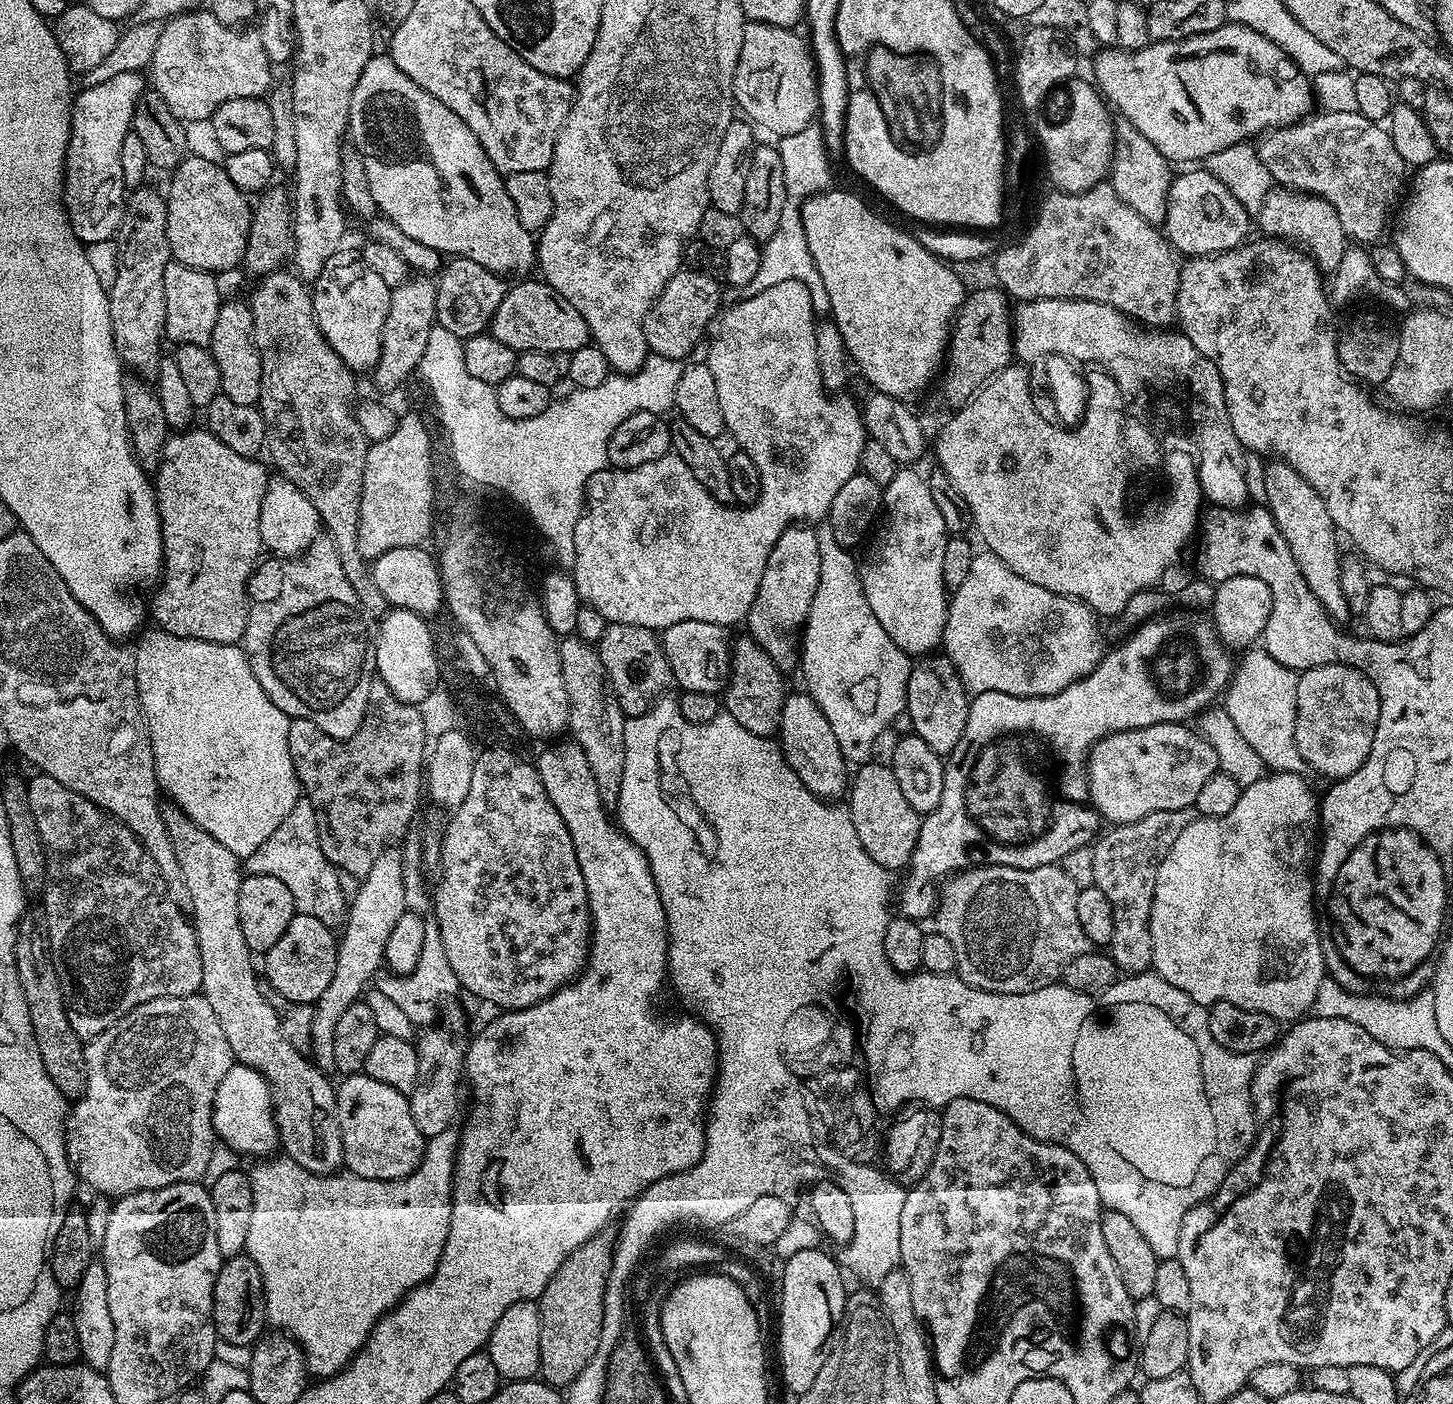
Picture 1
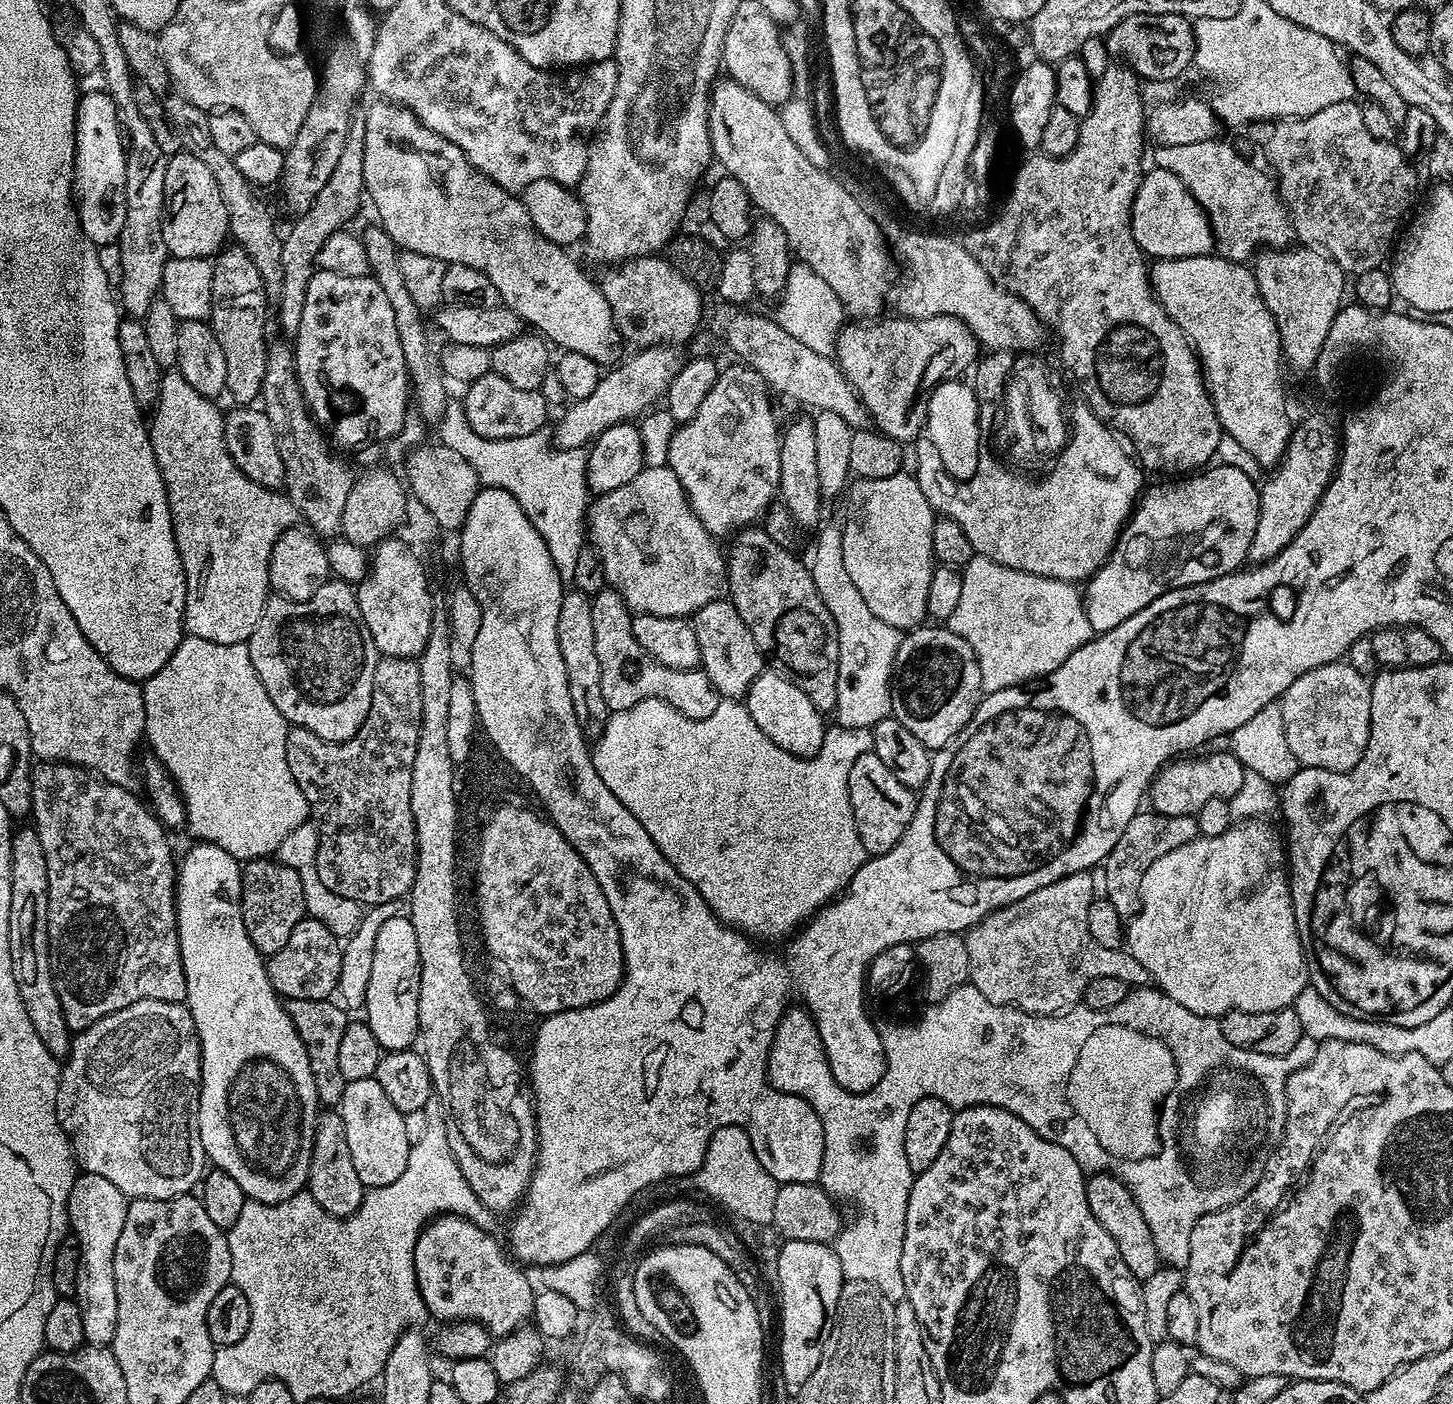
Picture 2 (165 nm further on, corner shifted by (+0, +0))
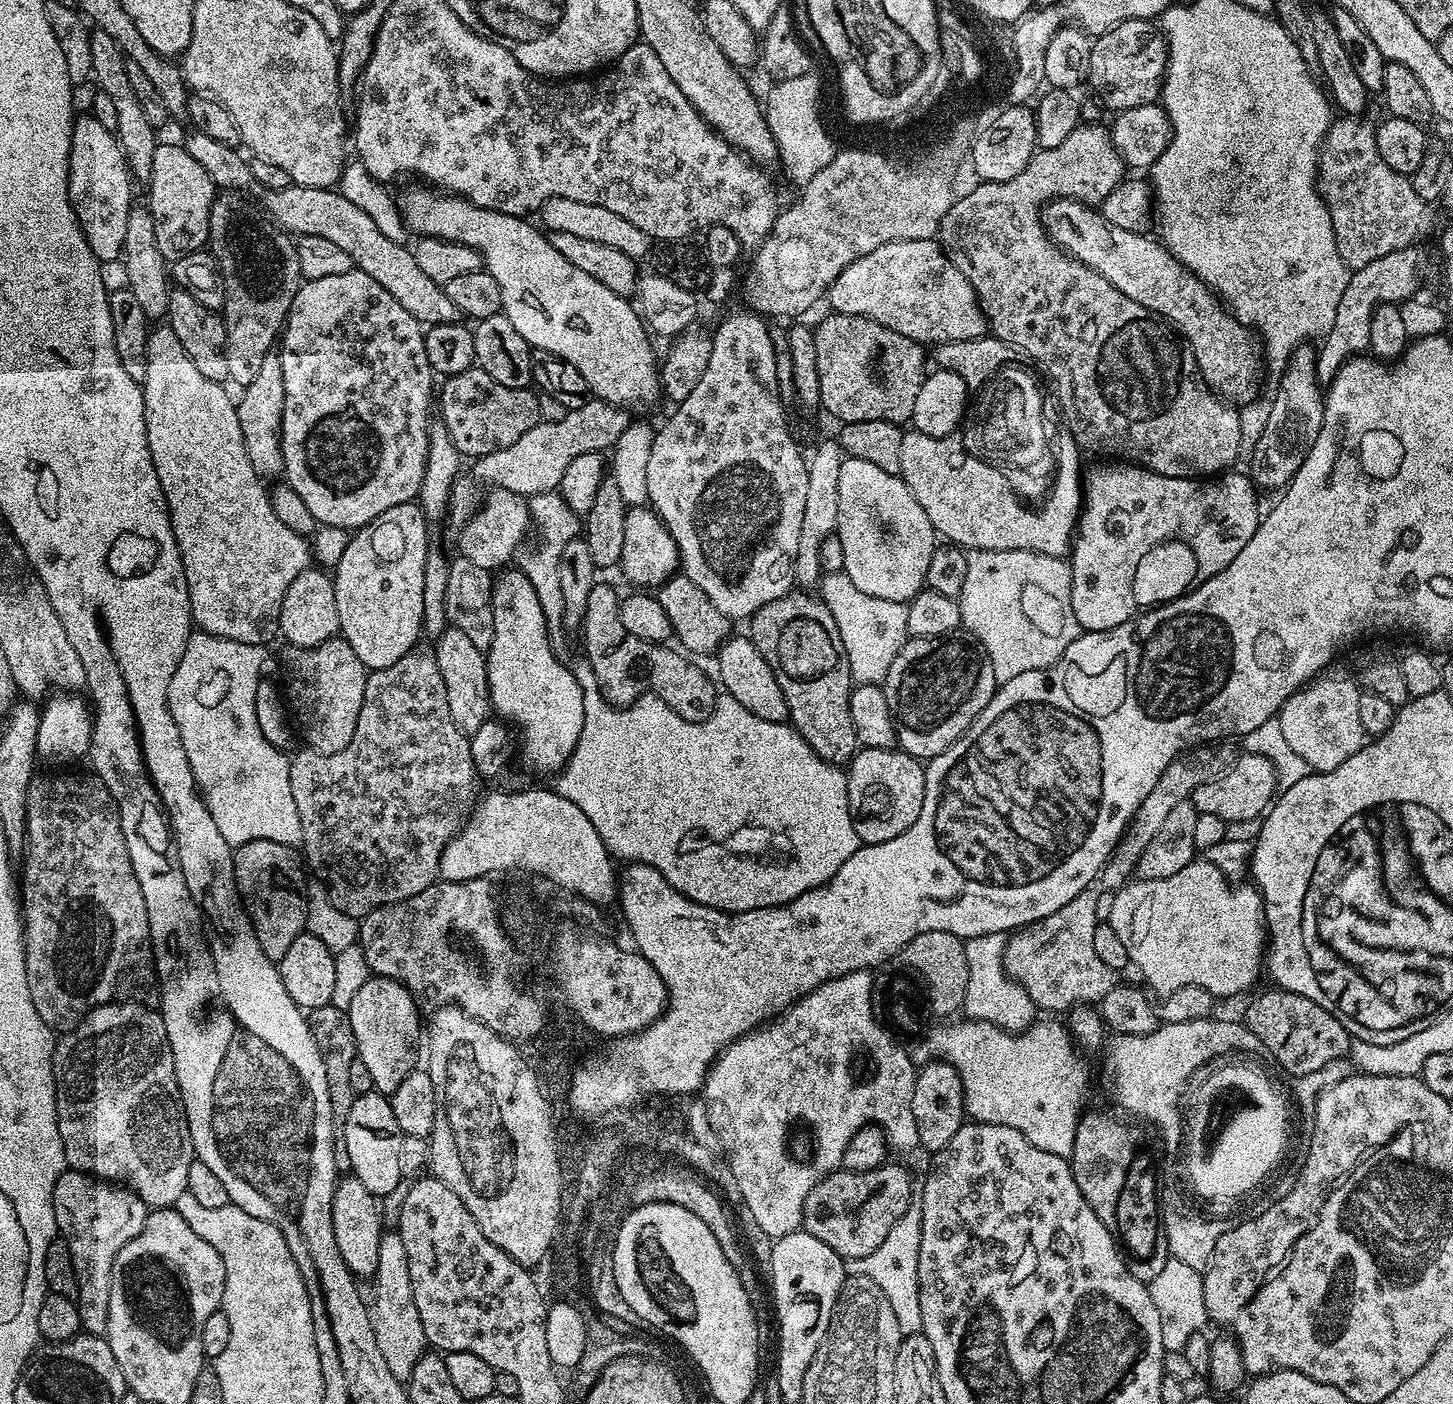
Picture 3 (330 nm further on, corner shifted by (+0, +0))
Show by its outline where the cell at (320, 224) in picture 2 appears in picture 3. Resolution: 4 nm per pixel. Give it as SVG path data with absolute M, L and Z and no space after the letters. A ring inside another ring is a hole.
M273 350L262 358L262 366L254 377L254 382L243 385L241 396L236 400L236 413L238 414L238 426L242 426L242 442L246 446L246 454L250 454L250 466L257 476L279 477L284 471L284 459L282 458L282 410L284 409L284 391L282 390L282 362L279 351Z

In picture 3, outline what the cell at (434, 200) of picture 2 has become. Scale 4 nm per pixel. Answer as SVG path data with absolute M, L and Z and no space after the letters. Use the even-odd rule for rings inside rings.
M432 186L423 187L408 188L398 196L398 207L405 229L412 231L413 228L420 236L458 242L462 246L478 250L484 260L484 268L498 281L498 286L502 286L504 316L510 318L518 334L526 338L531 348L558 354L558 358L570 362L570 366L574 366L574 370L586 378L591 395L607 404L629 406L628 404L636 404L639 400L648 400L658 392L658 356L656 360L656 352L648 341L649 329L627 297L614 294L610 286L590 278L586 270L578 270L570 258L554 250L551 239L535 223L527 224L529 221L525 217L486 210L462 196Z

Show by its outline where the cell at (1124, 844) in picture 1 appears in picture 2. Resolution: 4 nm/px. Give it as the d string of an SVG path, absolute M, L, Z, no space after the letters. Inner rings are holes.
M1141 810L1134 818L1130 818L1126 830L1122 830L1122 838L1114 842L1114 850L1110 850L1103 863L1107 873L1107 899L1124 921L1131 921L1132 917L1140 914L1142 878L1146 870L1150 870L1150 865L1158 858L1170 854L1170 850L1186 846L1197 835L1195 816L1167 816Z

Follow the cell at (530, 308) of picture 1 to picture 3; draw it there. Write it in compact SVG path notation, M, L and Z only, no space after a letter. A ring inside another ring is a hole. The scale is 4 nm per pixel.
M195 130L189 133L188 141L183 141L182 147L188 151L190 158L194 158L194 162L198 162L198 166L202 166L202 170L206 170L206 174L210 174L217 189L247 194L252 198L260 196L258 204L266 213L267 219L293 237L313 236L334 242L334 246L339 246L344 253L350 254L353 265L359 271L370 274L370 278L374 278L378 286L383 286L403 308L414 314L421 326L461 323L458 306L454 306L454 302L446 298L441 285L426 278L426 274L418 270L418 262L414 262L411 247L399 240L386 238L386 234L378 230L374 218L370 218L370 214L366 214L362 206L354 206L350 198L330 188L311 188L293 183L282 190L263 188L252 177L251 163L247 159L244 161L236 153L235 147L217 142L215 138Z

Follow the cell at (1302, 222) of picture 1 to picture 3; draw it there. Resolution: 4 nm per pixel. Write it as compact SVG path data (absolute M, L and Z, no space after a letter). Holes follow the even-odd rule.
M1315 347L1296 348L1283 372L1279 373L1280 385L1276 388L1276 397L1267 405L1269 416L1266 418L1265 429L1262 430L1250 457L1252 463L1250 475L1257 489L1287 488L1298 466L1306 462L1306 454L1310 454L1310 446L1314 446L1314 438L1318 438L1318 430L1322 430L1325 393L1316 376L1316 356Z

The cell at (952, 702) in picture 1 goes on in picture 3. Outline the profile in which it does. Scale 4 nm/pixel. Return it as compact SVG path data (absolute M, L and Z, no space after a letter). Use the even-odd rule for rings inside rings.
M960 635L908 638L884 679L882 687L886 702L890 702L890 710L896 720L896 739L899 747L914 757L931 758L945 752L953 742L964 735L964 731L975 722L978 714L982 714L982 710L996 693L998 685L994 678L996 665L993 657L984 651L979 640Z

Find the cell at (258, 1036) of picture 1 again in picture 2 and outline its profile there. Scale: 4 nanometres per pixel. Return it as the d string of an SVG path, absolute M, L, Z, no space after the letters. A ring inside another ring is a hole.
M324 1110L316 1118L316 1133L314 1134L314 1150L310 1160L310 1174L306 1191L309 1196L322 1206L322 1210L331 1216L353 1216L362 1206L365 1194L362 1178L354 1171L354 1162L350 1158L350 1146L346 1146L346 1126L342 1126L339 1111Z

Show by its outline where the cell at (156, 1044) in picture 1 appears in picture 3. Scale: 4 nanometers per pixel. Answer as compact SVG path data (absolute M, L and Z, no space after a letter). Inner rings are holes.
M113 1002L93 1008L75 1028L69 1028L57 1039L54 1050L54 1082L56 1083L56 1113L58 1114L58 1134L62 1134L62 1146L66 1154L66 1165L74 1172L87 1172L99 1179L128 1188L149 1209L171 1208L183 1192L187 1192L186 1174L190 1174L190 1166L194 1159L190 1126L184 1113L182 1094L178 1086L178 1078L174 1070L174 1054L170 1050L170 1038L166 1034L164 1019L159 1011L152 1012L140 1002Z

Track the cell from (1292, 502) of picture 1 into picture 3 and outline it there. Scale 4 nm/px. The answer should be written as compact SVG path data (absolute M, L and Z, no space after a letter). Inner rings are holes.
M1049 200L1041 211L1040 222L1057 248L1102 274L1110 286L1122 290L1126 298L1134 298L1138 306L1146 306L1146 310L1171 322L1192 349L1201 378L1225 401L1243 406L1260 396L1260 371L1266 368L1261 341L1238 323L1224 301L1180 264L1159 239L1121 230L1114 222L1106 222L1095 207L1077 200Z

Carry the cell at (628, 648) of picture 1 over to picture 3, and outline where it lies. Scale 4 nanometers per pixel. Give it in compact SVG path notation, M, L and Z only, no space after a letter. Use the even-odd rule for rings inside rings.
M598 582L590 590L590 599L586 601L586 614L582 625L584 652L588 655L585 656L586 663L592 667L592 673L595 674L596 680L600 683L600 690L603 692L604 697L607 698L608 703L617 706L627 706L633 704L640 696L651 694L662 698L662 702L666 702L666 706L674 709L686 722L700 724L706 718L710 718L714 714L718 699L718 688L714 683L713 677L711 680L695 664L695 662L697 663L695 659L689 658L683 651L677 650L675 647L672 649L668 648L672 646L652 644L648 640L634 638L634 634L630 634L626 630L626 626L622 626L620 602L621 597L619 595L616 596L615 590L610 585Z

